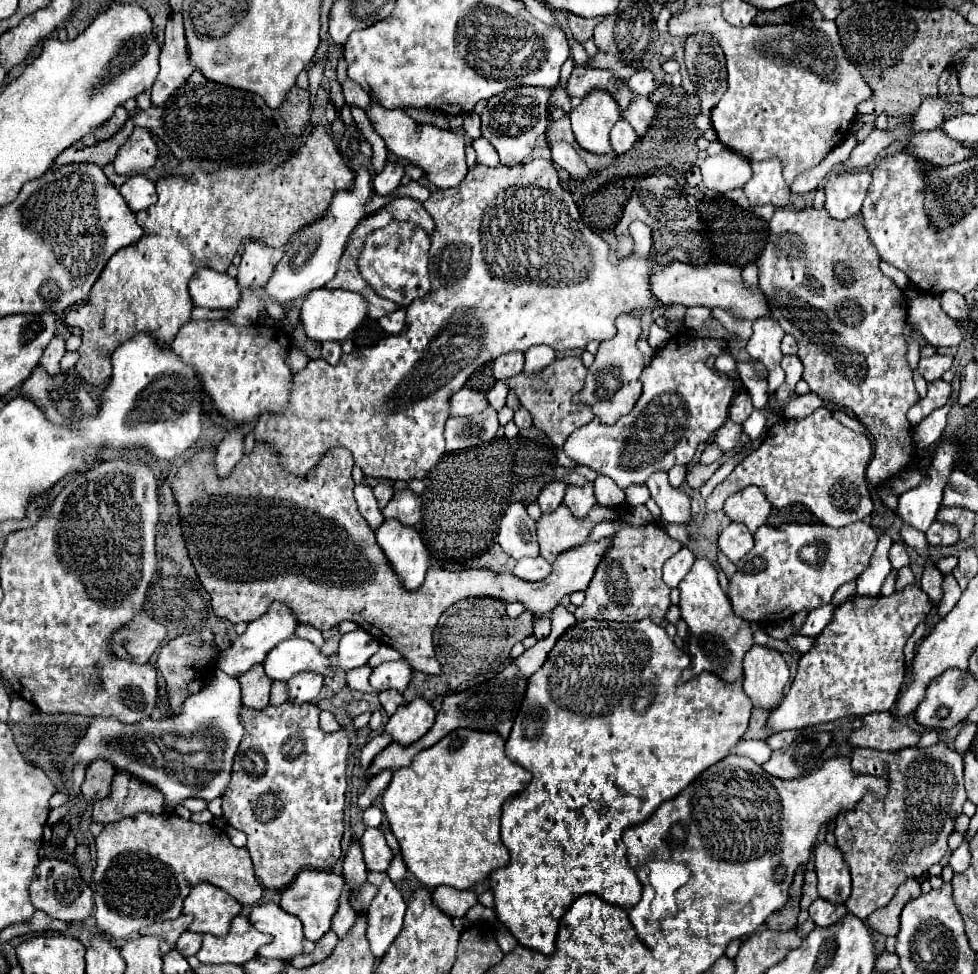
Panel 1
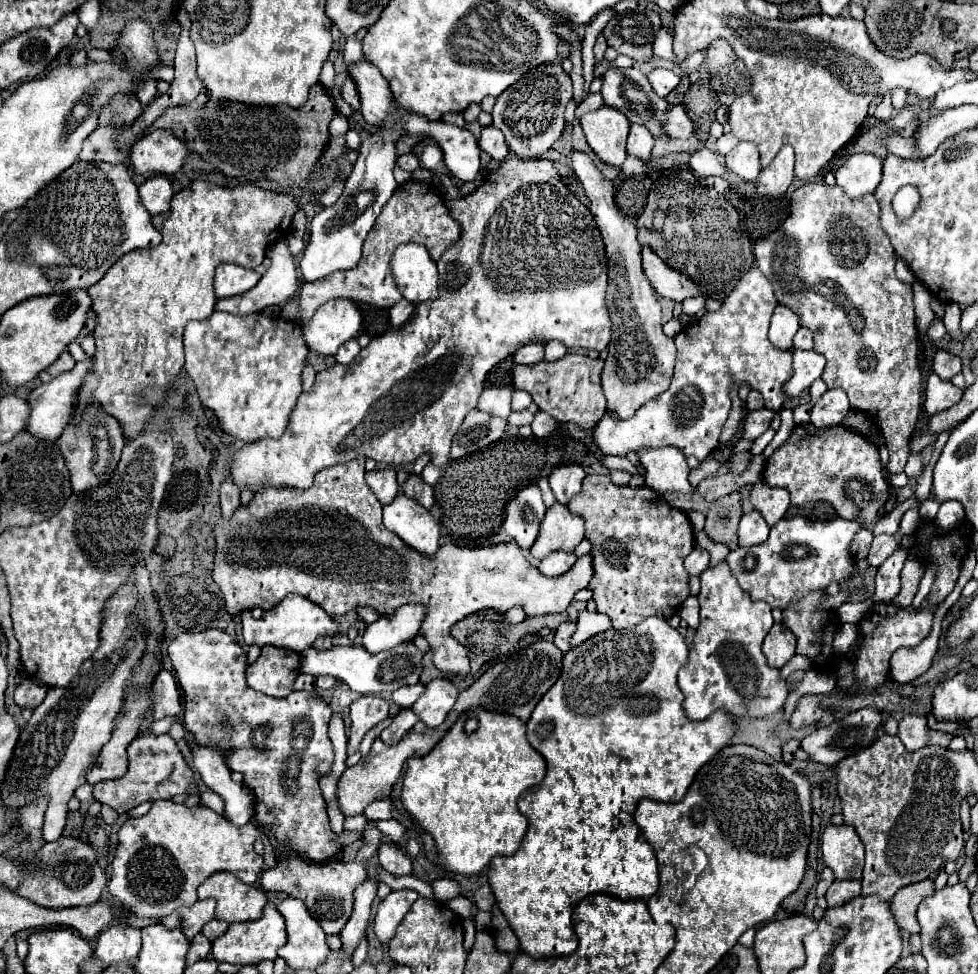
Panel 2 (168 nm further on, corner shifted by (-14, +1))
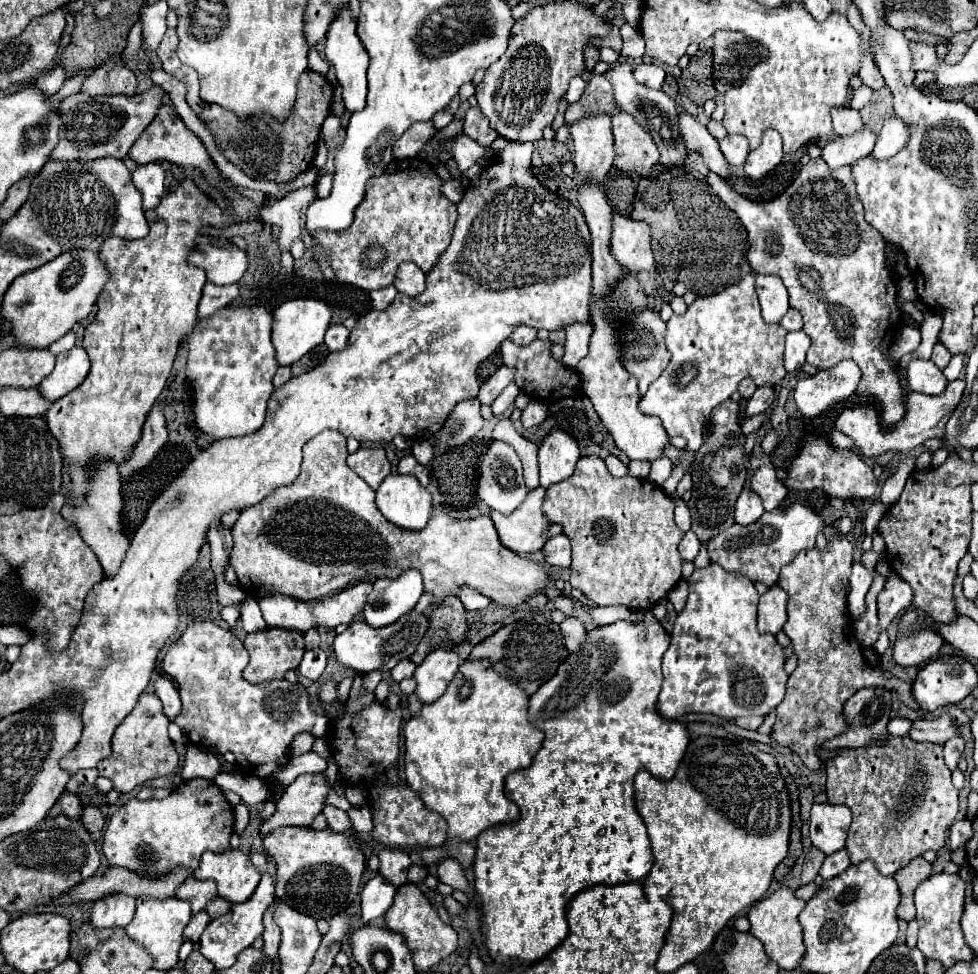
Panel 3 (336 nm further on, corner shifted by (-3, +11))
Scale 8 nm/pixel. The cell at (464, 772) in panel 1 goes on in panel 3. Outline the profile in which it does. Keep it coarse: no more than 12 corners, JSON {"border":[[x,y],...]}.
{"border":[[463,662],[405,728],[407,786],[447,840],[519,820],[507,774],[543,734]]}

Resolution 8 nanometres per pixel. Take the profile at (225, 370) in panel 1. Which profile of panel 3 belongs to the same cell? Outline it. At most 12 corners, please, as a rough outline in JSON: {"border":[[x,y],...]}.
{"border":[[225,306],[183,338],[205,434],[263,426],[273,312]]}

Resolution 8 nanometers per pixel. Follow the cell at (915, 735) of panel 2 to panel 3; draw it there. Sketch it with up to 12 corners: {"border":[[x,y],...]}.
{"border":[[949,714],[915,720],[909,730],[915,742],[945,744],[959,728]]}

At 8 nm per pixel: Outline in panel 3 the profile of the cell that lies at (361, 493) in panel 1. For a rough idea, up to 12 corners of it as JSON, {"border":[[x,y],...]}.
{"border":[[359,448],[347,466],[377,490],[391,472],[383,448]]}

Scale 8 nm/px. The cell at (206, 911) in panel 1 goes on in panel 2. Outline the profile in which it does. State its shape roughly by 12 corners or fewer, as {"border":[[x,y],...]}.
{"border":[[230,872],[198,888],[214,898],[216,918],[248,922],[262,916],[266,894]]}

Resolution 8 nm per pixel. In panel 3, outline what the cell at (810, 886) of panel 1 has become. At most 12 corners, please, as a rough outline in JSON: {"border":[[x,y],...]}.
{"border":[[813,848],[805,856],[801,884],[815,880],[825,854]]}

